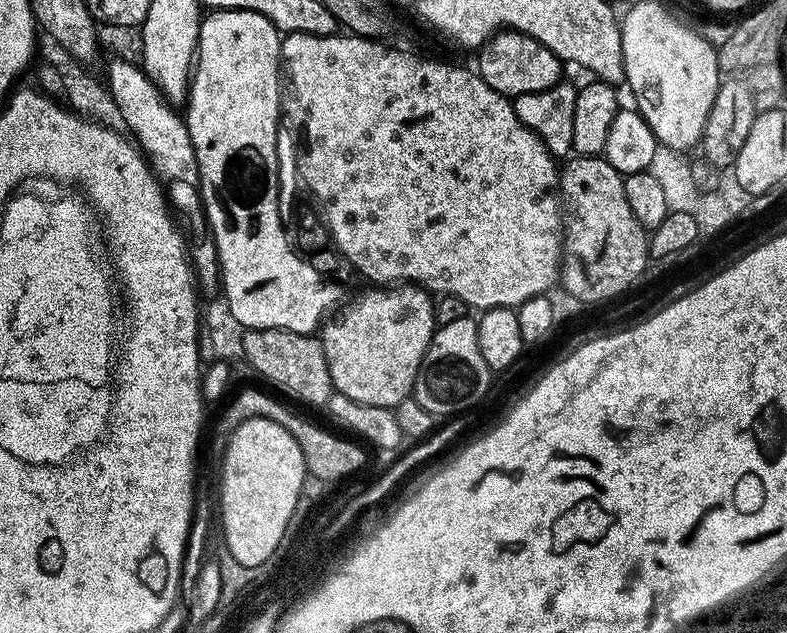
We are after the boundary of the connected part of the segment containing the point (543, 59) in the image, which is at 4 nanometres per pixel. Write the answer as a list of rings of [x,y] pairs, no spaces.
[[[505,30],[496,33],[479,49],[478,56],[480,77],[494,90],[509,98],[546,91],[562,80],[560,57],[555,56],[546,46],[542,46],[542,42],[521,32]]]

